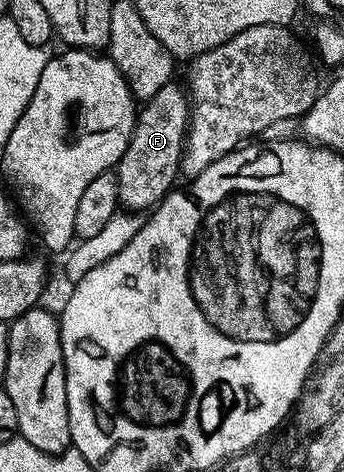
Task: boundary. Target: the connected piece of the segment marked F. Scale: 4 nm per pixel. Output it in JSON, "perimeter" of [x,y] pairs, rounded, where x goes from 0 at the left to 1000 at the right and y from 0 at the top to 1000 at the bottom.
{"perimeter":[[[485,174],[404,227],[366,322],[331,354],[349,436],[372,449],[430,449],[515,392],[535,286],[547,280],[552,218],[532,180]]]}

